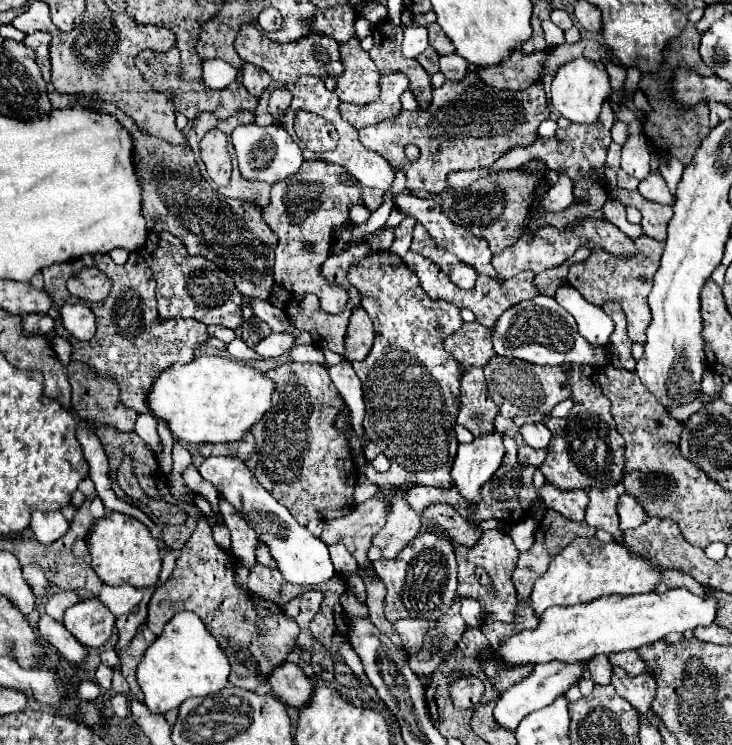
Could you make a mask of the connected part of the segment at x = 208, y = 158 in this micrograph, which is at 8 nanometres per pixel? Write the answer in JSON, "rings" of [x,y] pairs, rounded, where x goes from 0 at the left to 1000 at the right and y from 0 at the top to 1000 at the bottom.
{"rings":[[[292,172],[273,191],[273,207],[276,207],[276,217],[281,220],[281,231],[298,250],[309,250],[317,231],[309,188],[311,188],[309,180]]]}

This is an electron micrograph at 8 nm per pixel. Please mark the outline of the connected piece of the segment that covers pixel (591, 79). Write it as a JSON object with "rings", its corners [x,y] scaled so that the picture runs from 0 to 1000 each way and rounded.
{"rings":[[[787,78],[757,99],[754,105],[754,118],[751,118],[751,137],[760,150],[765,150],[770,158],[787,166],[809,166],[817,164],[822,137],[836,126],[833,110],[831,110],[831,97],[822,83],[809,83],[803,78]]]}

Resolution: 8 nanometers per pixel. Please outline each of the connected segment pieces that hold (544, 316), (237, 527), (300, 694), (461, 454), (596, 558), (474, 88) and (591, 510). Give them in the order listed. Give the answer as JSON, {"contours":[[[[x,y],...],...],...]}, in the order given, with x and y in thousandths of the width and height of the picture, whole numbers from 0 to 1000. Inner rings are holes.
{"contours":[[[[732,397],[694,413],[680,427],[672,446],[678,475],[699,478],[727,489],[760,491],[770,486],[787,491],[822,491],[822,486],[833,486],[836,481],[831,470],[822,472],[822,464],[811,467],[801,454],[790,448],[787,430],[754,397]]],[[[298,663],[298,679],[301,690],[306,695],[306,703],[311,706],[317,717],[317,741],[325,744],[328,754],[336,762],[344,762],[350,754],[350,730],[352,730],[352,717],[347,709],[339,703],[339,698],[331,693],[325,682],[320,682],[303,663]]],[[[391,889],[388,894],[383,894],[383,899],[372,902],[372,910],[366,910],[366,918],[372,921],[377,934],[388,945],[393,945],[404,953],[413,953],[426,940],[429,913],[421,910],[413,902],[413,897],[404,891]]],[[[667,580],[648,588],[642,596],[628,596],[617,626],[617,642],[631,666],[653,674],[656,652],[683,626],[689,612],[689,593],[683,580]]],[[[787,722],[760,749],[749,765],[730,781],[727,816],[738,827],[751,813],[781,813],[790,808],[809,808],[831,797],[880,797],[893,795],[904,776],[902,760],[888,749],[847,733],[842,728],[822,728],[817,722]]],[[[637,99],[628,110],[609,107],[607,115],[593,118],[585,148],[549,148],[533,164],[500,169],[489,180],[500,199],[525,209],[536,223],[552,220],[557,236],[555,250],[560,255],[585,255],[596,260],[604,258],[612,231],[669,223],[689,204],[705,196],[724,196],[732,188],[732,172],[749,153],[751,148],[740,115],[724,115],[713,123],[678,121],[661,115],[653,99]],[[555,193],[568,193],[574,199],[574,215],[568,220],[555,217]]],[[[831,652],[831,655],[803,655],[803,679],[801,679],[801,701],[803,706],[811,709],[822,709],[833,717],[842,719],[842,725],[847,730],[850,728],[850,717],[844,711],[844,690],[842,690],[842,671],[844,671],[844,660],[842,652]]]]}

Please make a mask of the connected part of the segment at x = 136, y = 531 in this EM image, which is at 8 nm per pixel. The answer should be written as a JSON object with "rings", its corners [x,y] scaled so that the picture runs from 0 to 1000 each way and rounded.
{"rings":[[[153,687],[134,698],[120,719],[123,760],[134,776],[148,787],[178,784],[183,789],[213,787],[221,762],[221,746],[213,725],[205,719],[205,711],[180,693]]]}

